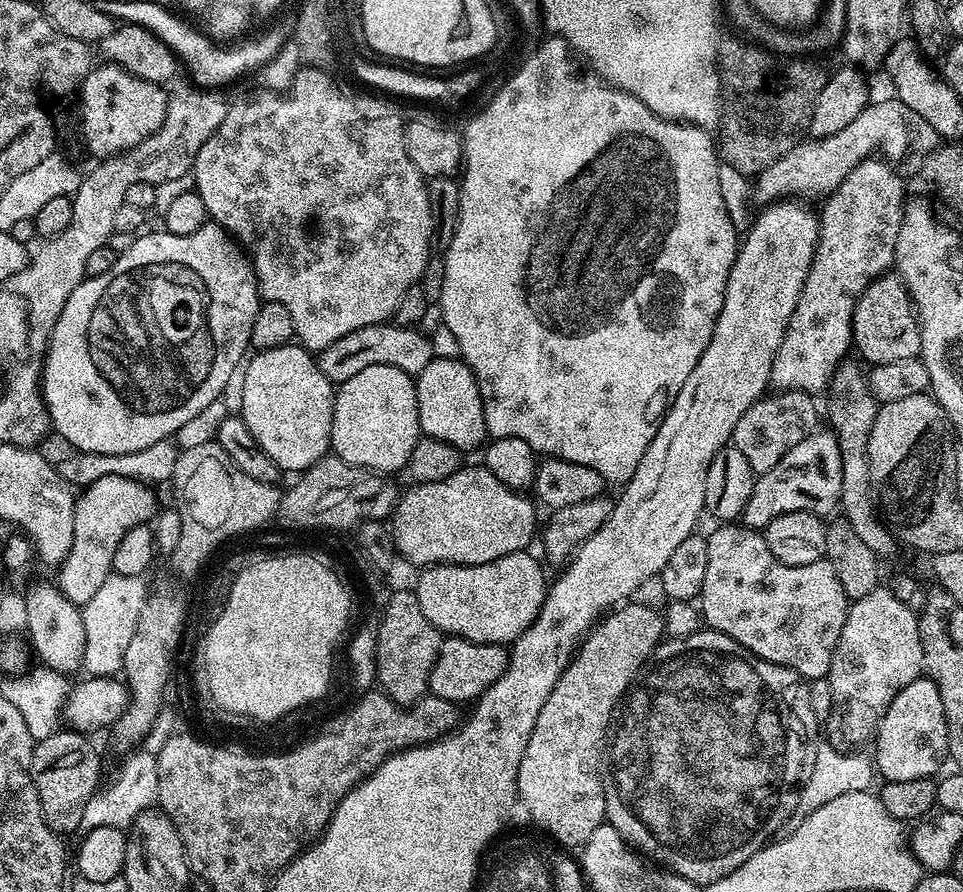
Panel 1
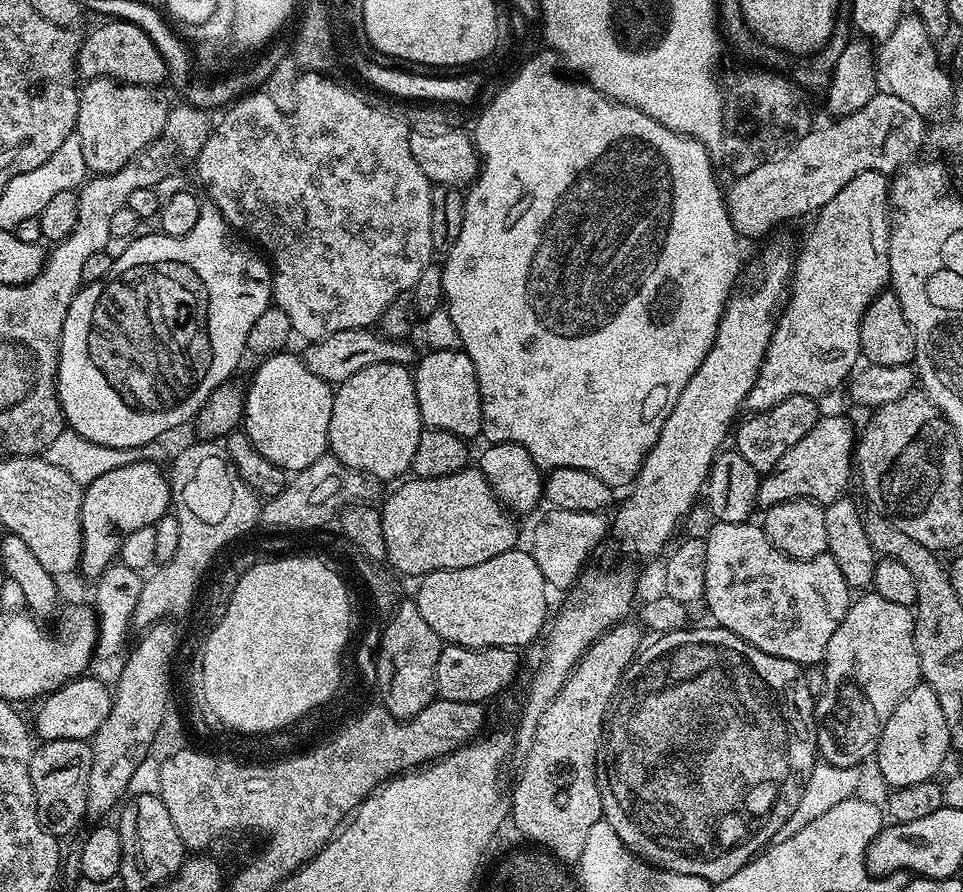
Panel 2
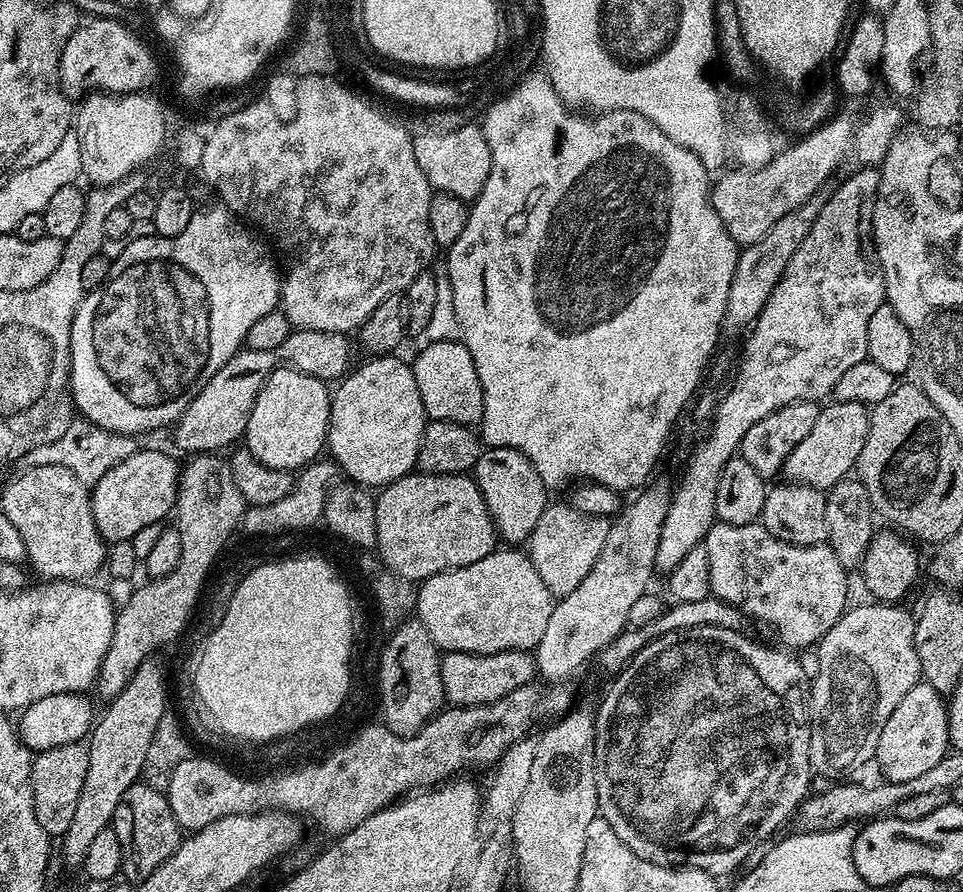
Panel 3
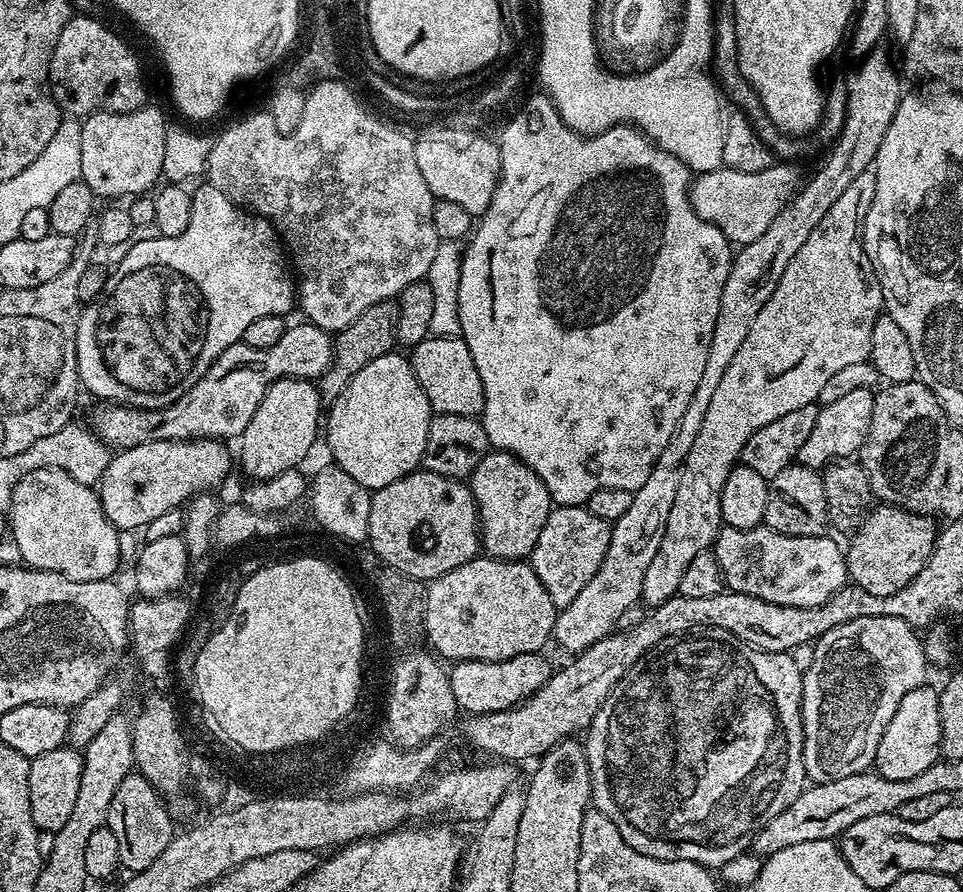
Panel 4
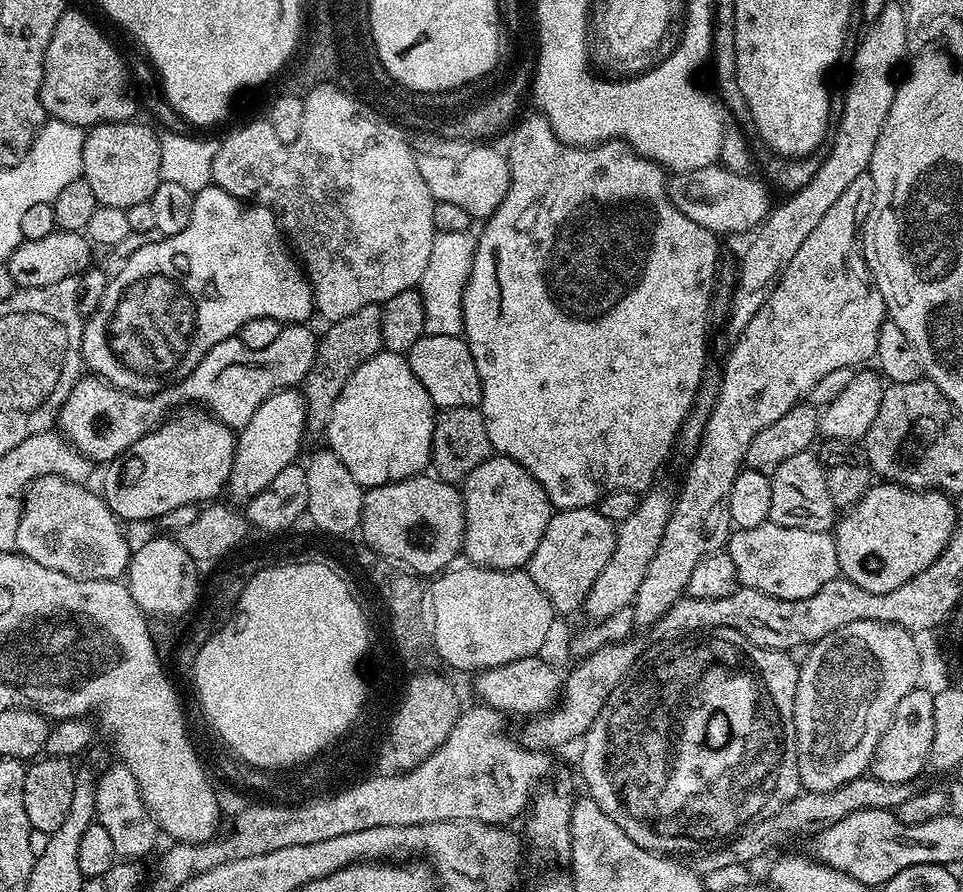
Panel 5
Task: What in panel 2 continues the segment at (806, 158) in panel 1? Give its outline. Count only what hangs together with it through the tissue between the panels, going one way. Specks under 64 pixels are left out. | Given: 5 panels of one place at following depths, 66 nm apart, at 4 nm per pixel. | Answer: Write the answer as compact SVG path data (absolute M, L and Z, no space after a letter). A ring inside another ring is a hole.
M887 90L877 91L874 98L870 98L870 102L866 102L866 106L862 106L862 110L858 110L849 116L841 116L835 122L828 122L825 128L813 127L810 132L806 133L804 137L796 140L791 146L783 149L784 153L773 155L771 158L764 159L760 165L754 170L744 175L737 175L732 181L732 189L727 189L726 203L728 206L728 213L732 219L734 230L741 237L747 236L764 236L771 228L776 227L782 220L796 220L799 216L811 217L813 214L820 211L822 206L826 206L826 202L830 202L830 198L834 198L834 194L838 194L838 190L842 190L842 186L846 186L846 182L850 182L850 178L854 178L863 172L881 172L883 176L891 177L893 174L900 171L905 164L913 163L921 155L920 147L924 144L924 124L926 124L925 117L918 114L918 110L914 110L914 106L910 106L906 102L902 102L902 98L895 96L893 92Z

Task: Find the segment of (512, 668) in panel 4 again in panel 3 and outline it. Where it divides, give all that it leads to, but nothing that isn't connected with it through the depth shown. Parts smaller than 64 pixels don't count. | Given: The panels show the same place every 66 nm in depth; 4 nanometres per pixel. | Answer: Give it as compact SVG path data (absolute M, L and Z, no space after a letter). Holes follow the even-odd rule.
M531 651L499 652L498 654L466 654L445 652L440 657L442 690L449 705L465 708L479 704L493 704L514 690L528 688L531 680L537 679L536 661Z

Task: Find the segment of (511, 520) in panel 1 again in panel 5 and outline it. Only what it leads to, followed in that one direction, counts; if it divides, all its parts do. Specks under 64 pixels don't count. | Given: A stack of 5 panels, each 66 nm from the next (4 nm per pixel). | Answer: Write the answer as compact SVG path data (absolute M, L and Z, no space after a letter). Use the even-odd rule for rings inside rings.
M435 474L411 476L405 480L367 489L362 505L365 509L364 527L368 540L380 551L407 560L409 564L429 572L433 577L445 571L455 561L452 560L455 556L461 555L464 546L464 498L457 485L447 484Z

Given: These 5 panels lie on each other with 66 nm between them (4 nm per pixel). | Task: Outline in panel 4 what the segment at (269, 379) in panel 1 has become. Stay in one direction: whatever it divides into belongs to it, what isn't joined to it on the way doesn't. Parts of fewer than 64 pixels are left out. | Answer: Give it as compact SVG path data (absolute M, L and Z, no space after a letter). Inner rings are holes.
M275 380L266 390L262 402L258 402L258 410L254 410L254 418L250 418L250 426L238 437L238 468L249 477L249 481L269 480L291 468L300 468L303 460L312 452L316 444L316 431L322 428L322 401L319 387L311 380Z

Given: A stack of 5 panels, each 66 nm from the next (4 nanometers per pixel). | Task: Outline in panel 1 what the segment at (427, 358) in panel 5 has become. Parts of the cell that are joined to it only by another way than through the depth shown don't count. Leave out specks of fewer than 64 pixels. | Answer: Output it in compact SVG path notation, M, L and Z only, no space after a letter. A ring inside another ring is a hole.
M438 356L431 360L426 370L419 372L414 379L418 398L418 418L423 435L438 438L450 446L459 448L464 454L468 454L471 448L479 449L485 443L488 431L482 394L478 390L476 375L469 364L465 364L460 358Z

